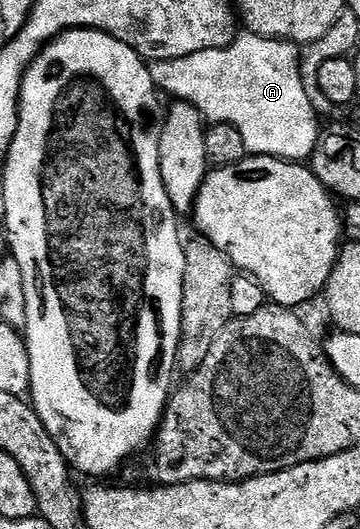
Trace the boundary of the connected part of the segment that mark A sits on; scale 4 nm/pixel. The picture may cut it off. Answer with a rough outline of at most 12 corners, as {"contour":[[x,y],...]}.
{"contour":[[242,31],[152,61],[163,94],[305,162],[320,136],[295,42]]}

